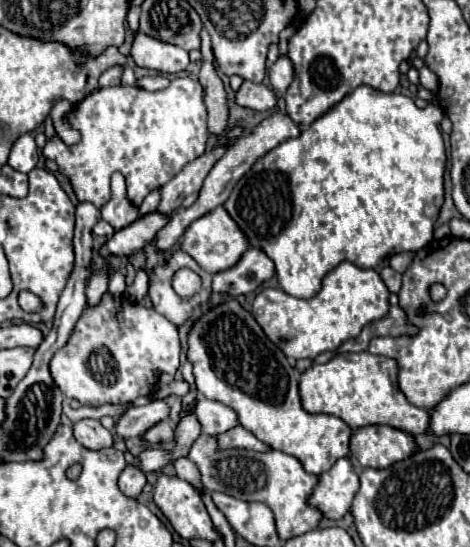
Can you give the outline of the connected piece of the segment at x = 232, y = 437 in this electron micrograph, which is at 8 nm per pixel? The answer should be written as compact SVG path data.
M236 426L236 428L232 428L226 434L220 434L216 438L218 438L218 444L222 448L244 448L244 450L258 450L258 452L268 450L266 444L262 444L254 434L250 434L242 426Z

